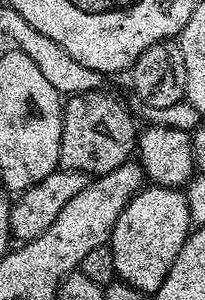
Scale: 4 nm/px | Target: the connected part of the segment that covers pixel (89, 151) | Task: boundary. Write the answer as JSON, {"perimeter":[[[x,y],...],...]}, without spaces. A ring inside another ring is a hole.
{"perimeter":[[[106,91],[71,95],[62,110],[59,165],[68,170],[85,172],[90,178],[108,174],[127,163],[135,155],[140,131],[131,109],[126,109],[112,93]]]}

